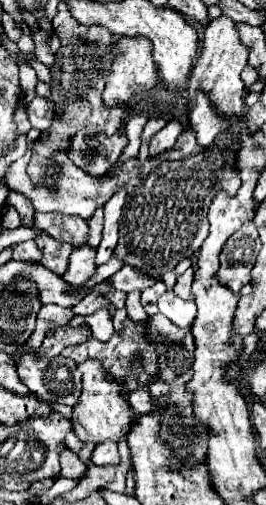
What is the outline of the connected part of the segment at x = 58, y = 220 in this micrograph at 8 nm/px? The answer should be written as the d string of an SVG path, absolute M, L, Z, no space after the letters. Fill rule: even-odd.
M36 214L34 218L36 228L48 232L54 240L72 244L74 248L86 246L88 242L88 224L78 216L66 216L66 214Z

